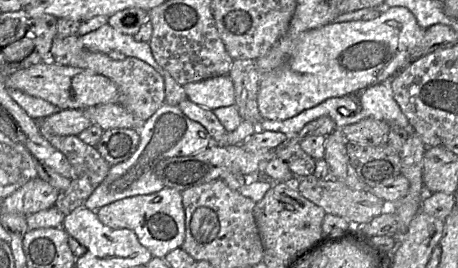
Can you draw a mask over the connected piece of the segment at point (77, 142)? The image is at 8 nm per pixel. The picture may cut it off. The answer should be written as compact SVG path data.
M38 121L38 124L40 134L54 148L65 155L73 168L73 178L71 179L70 186L65 192L60 193L59 198L55 204L55 207L58 208L66 216L72 211L84 207L85 201L98 187L98 185L105 179L111 166L96 150L95 146L90 146L84 143L78 136L60 136L52 134L49 131L45 121Z

